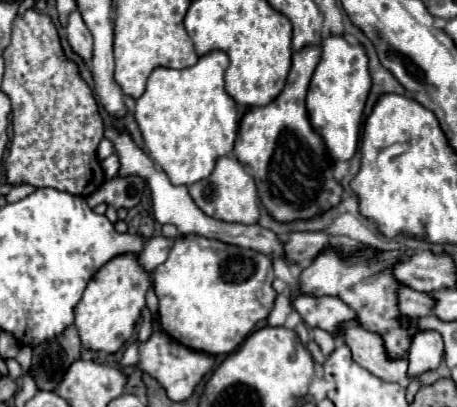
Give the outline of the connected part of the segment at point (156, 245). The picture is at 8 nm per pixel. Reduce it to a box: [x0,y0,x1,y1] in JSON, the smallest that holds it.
[137,238,173,272]

